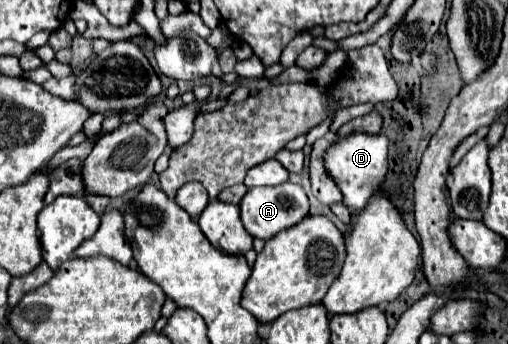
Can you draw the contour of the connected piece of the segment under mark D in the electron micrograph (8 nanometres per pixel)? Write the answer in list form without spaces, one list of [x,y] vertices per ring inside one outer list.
[[[363,132],[347,134],[343,138],[337,138],[327,148],[327,152],[323,154],[323,160],[329,176],[335,180],[335,184],[343,194],[343,202],[353,210],[361,210],[367,204],[369,196],[373,194],[373,188],[385,180],[387,138],[381,134],[363,134]]]

